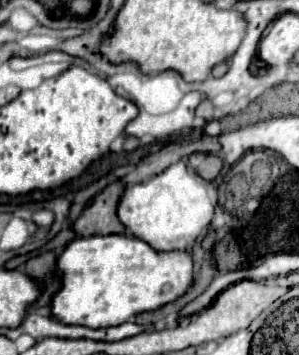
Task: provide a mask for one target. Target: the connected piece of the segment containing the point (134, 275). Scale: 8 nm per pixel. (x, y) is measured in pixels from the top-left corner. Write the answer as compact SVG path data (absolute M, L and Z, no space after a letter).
M94 235L94 237L76 237L66 245L62 255L56 261L56 267L62 275L62 285L52 297L52 317L66 325L84 325L90 329L112 327L128 321L130 317L158 309L174 299L178 299L192 285L192 257L186 251L154 251L148 243L130 237L130 235Z

